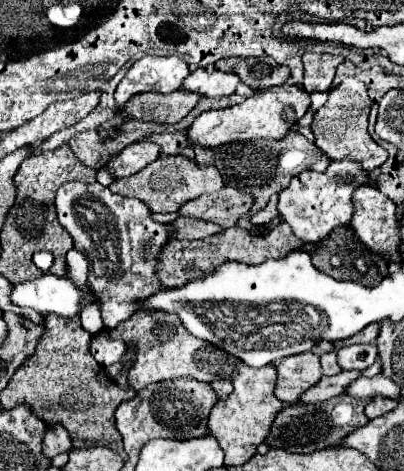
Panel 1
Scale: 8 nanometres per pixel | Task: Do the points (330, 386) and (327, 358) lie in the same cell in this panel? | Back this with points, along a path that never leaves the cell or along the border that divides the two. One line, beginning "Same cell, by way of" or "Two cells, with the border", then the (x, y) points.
Two cells, with the border (323, 376), (338, 375), (338, 373), (340, 373), (340, 371), (343, 370)

